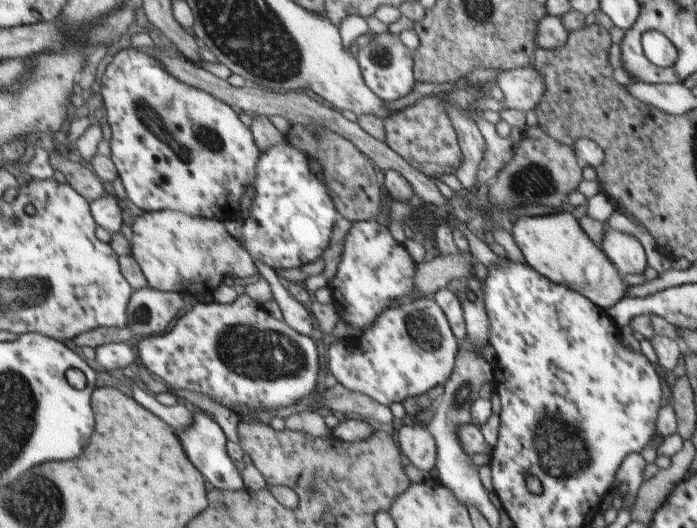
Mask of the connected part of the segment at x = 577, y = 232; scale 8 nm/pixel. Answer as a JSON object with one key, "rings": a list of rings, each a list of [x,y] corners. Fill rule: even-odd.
{"rings":[[[570,212],[518,218],[512,226],[512,240],[518,245],[526,262],[542,276],[559,285],[567,285],[583,293],[605,311],[615,306],[628,292],[622,273],[608,260],[602,246],[596,246]]]}

